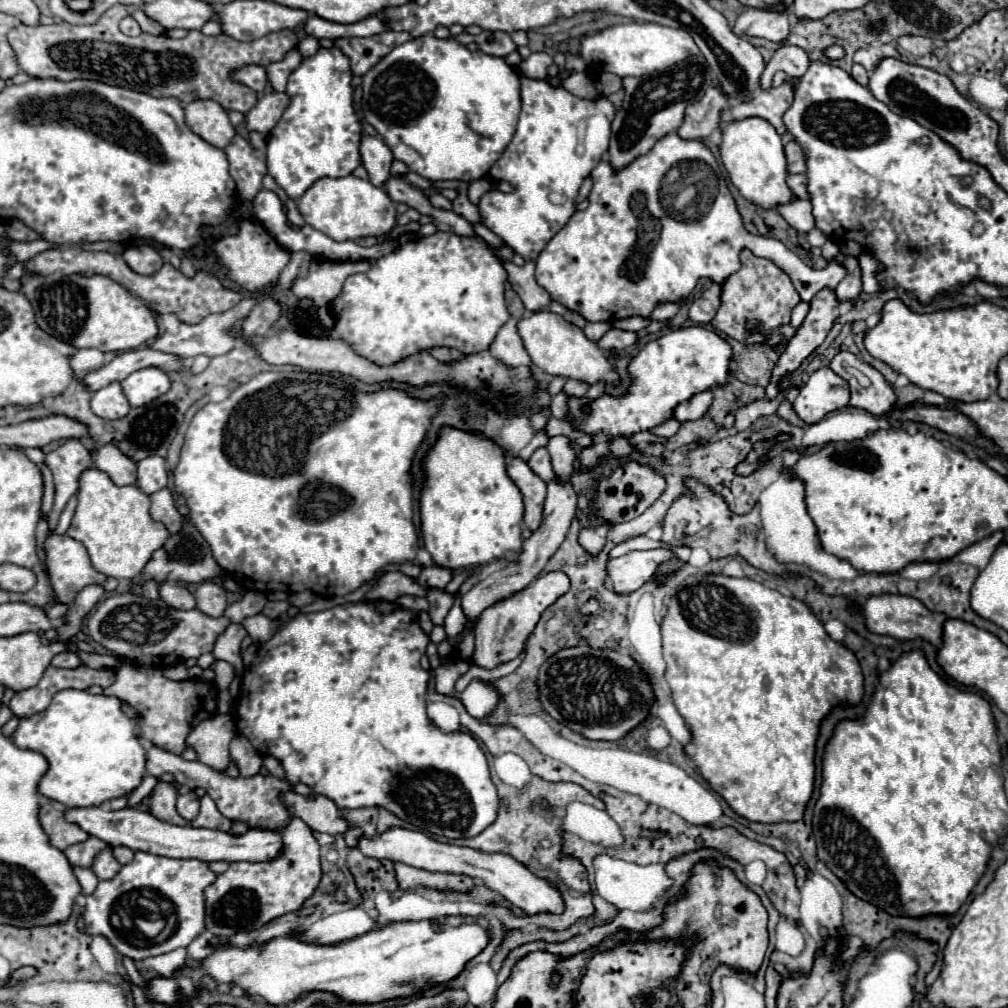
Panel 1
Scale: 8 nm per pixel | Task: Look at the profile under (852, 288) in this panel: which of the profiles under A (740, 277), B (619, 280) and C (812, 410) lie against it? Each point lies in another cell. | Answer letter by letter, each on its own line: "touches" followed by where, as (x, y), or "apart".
A: apart
B: touches (843, 268)
C: apart

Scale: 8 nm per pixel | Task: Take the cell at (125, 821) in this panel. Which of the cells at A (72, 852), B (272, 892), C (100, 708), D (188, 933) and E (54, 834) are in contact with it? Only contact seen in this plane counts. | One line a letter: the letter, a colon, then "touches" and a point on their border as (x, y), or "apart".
A: touches (99, 838)
B: touches (264, 860)
C: touches (84, 807)
D: touches (171, 857)
E: touches (74, 823)

